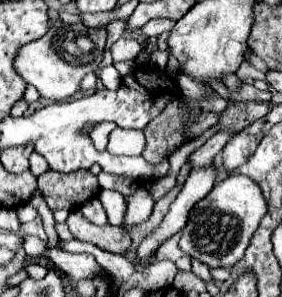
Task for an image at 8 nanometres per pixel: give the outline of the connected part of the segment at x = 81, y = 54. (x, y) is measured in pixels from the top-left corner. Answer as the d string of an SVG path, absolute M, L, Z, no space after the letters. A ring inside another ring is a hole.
M56 22L42 40L30 42L22 46L16 58L16 70L22 74L22 78L36 86L42 98L48 100L66 100L74 96L80 90L80 82L88 72L94 72L100 68L104 46L106 46L106 28L88 28L84 24L74 24L74 26L64 26ZM80 40L86 40L86 50L78 44Z

